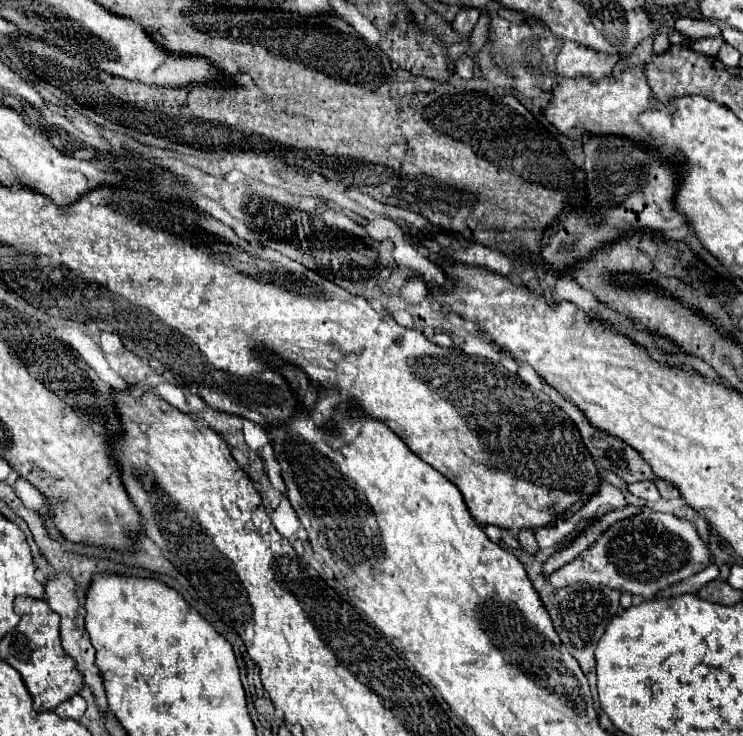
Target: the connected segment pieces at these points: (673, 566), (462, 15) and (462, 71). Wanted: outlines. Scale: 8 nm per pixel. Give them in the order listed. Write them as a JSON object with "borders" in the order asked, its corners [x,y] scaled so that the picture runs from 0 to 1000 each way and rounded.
{"borders":[[[[867,690],[864,696],[824,712],[789,750],[783,750],[754,774],[743,777],[740,791],[748,799],[759,799],[775,791],[821,796],[872,815],[886,802],[948,774],[956,764],[956,747],[942,734],[931,709]]],[[[622,11],[611,24],[611,41],[616,46],[630,46],[638,38],[638,33],[643,30],[643,24],[646,24],[643,11]]],[[[622,73],[614,84],[614,98],[619,106],[635,106],[635,92],[638,92],[638,82],[633,73]]]]}

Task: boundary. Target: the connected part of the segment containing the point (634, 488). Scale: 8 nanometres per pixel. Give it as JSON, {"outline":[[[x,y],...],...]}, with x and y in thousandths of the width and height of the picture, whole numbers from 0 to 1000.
{"outline":[[[859,655],[859,658],[848,658],[845,666],[859,674],[859,677],[867,677],[872,685],[878,682],[886,682],[888,679],[888,671],[883,666],[883,660],[878,655]]]}

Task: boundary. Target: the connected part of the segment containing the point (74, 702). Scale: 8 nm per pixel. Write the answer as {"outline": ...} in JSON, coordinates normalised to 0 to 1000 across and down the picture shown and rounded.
{"outline":[[[97,946],[94,951],[89,951],[89,954],[83,954],[78,962],[75,962],[75,967],[83,973],[83,976],[100,976],[100,978],[105,978],[110,970],[113,970],[113,965],[116,965],[116,954],[113,954],[113,948],[110,946]]]}

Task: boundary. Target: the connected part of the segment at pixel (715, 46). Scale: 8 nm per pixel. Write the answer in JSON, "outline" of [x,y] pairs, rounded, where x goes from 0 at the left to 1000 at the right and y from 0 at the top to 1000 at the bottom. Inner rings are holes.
{"outline":[[[965,49],[930,56],[929,65],[931,65],[937,71],[950,73],[952,76],[964,76],[972,60],[974,60],[972,49]]]}

